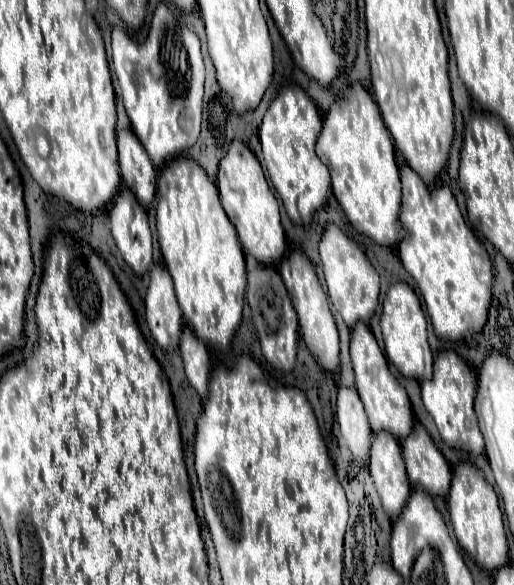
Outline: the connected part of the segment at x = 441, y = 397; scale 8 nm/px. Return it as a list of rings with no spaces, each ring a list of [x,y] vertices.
[[[442,350],[434,360],[434,376],[432,382],[422,382],[422,400],[430,416],[434,418],[442,440],[448,446],[456,446],[468,450],[472,454],[484,452],[484,438],[478,428],[478,418],[474,412],[476,400],[476,376],[472,374],[470,366],[454,352]]]

